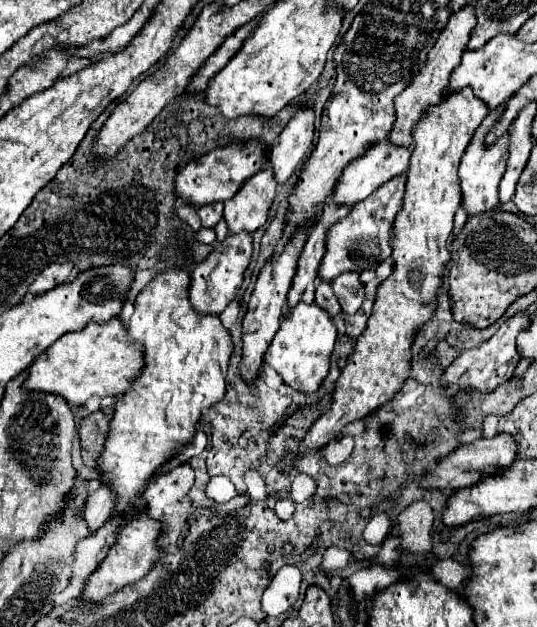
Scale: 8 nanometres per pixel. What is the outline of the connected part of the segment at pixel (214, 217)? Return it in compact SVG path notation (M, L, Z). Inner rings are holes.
M222 202L202 206L196 212L198 212L200 220L202 220L202 228L214 228L218 224L218 220L222 218Z

